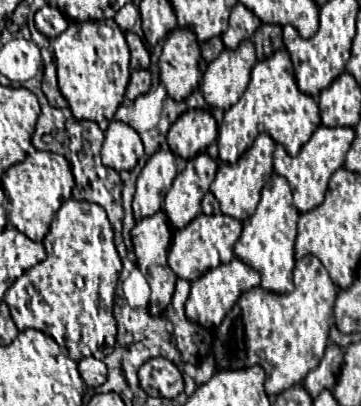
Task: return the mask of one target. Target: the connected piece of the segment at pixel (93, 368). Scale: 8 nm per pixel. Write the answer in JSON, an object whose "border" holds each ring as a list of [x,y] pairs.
{"border":[[[92,356],[78,362],[78,372],[80,372],[82,380],[92,388],[106,382],[106,364],[102,360],[92,358]]]}

